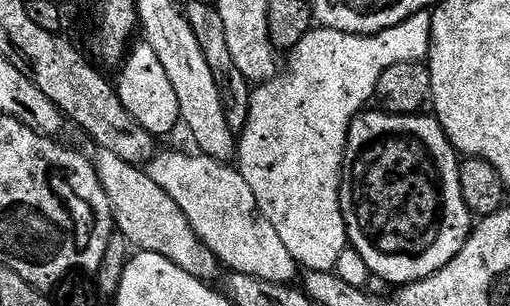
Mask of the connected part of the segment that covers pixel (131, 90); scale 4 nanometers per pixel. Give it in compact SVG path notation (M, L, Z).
M144 40L138 41L126 53L121 68L121 75L115 78L115 89L123 108L130 116L147 133L154 136L169 134L176 126L179 126L181 113L179 112L179 99L175 96L175 88L171 88L171 80L167 80L167 72L159 56L155 56L155 51Z

